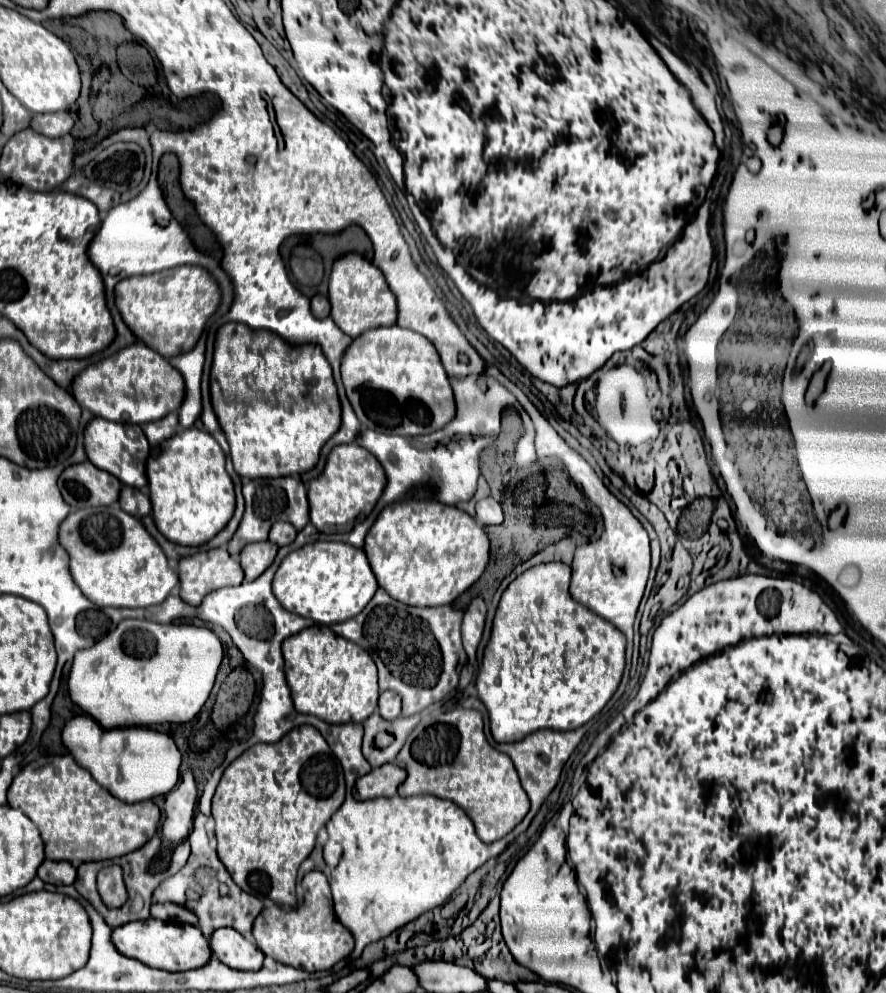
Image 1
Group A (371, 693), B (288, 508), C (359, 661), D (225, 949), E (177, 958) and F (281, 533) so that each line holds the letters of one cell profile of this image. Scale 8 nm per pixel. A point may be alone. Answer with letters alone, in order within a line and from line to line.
A C
B
D
E
F

